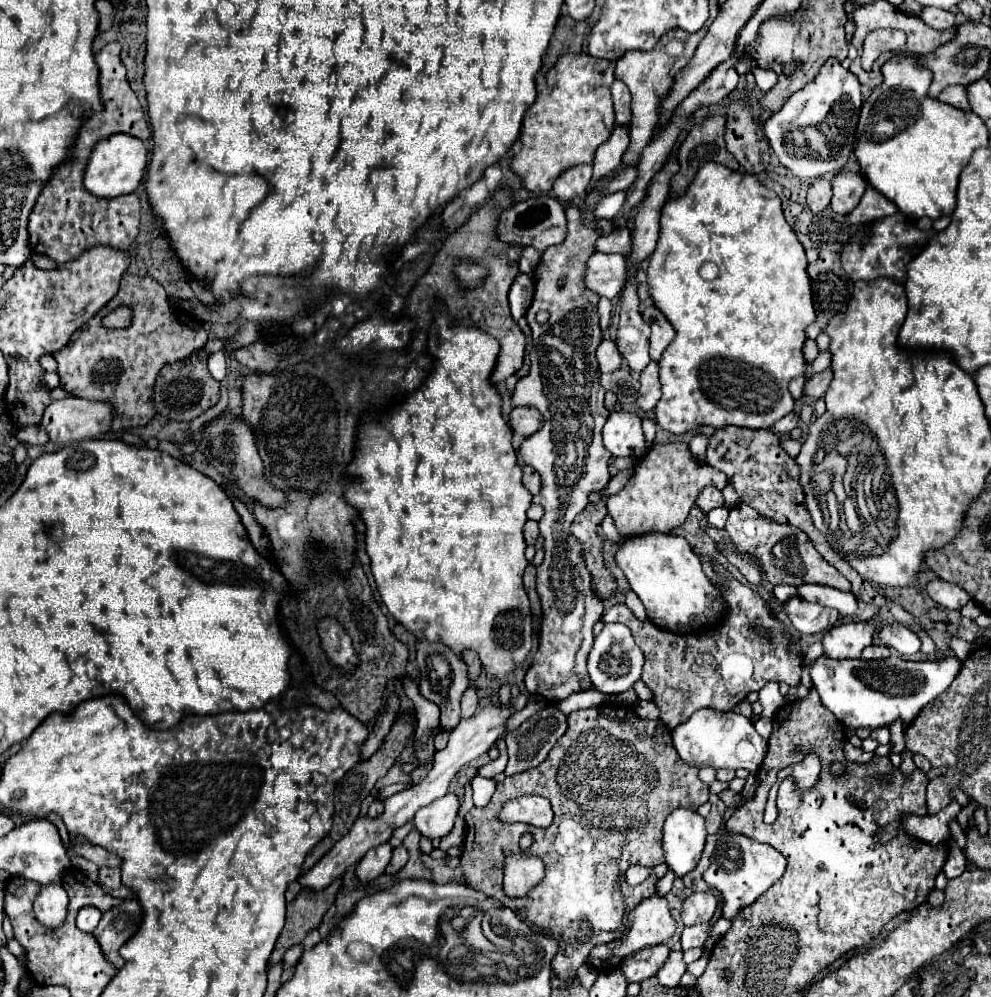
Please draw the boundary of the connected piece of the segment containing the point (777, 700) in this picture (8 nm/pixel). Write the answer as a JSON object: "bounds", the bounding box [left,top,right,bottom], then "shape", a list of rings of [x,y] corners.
{"bounds":[752,682,786,718],"shape":[[[768,682],[758,692],[758,696],[760,696],[760,702],[762,702],[763,707],[759,701],[752,704],[754,716],[761,714],[758,718],[772,718],[774,712],[786,704],[786,698],[778,692],[778,682]]]}

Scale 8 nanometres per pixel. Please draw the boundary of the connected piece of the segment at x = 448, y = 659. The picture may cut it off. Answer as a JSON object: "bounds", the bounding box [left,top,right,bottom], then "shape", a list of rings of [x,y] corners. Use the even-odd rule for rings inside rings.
{"bounds":[416,640,468,730],"shape":[[[418,640],[416,642],[416,662],[420,668],[420,694],[440,706],[440,726],[442,730],[454,730],[454,726],[460,720],[460,698],[464,690],[468,688],[468,668],[464,660],[450,650],[444,642],[428,642],[428,640]]]}

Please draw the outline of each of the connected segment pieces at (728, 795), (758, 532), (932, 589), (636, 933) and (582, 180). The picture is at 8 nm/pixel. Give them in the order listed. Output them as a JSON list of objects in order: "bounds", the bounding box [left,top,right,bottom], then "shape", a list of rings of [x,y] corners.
[{"bounds":[718,788,744,808],"shape":[[[730,788],[722,790],[718,796],[720,796],[720,800],[726,804],[726,808],[738,808],[738,806],[742,806],[742,804],[744,804],[744,796],[742,796],[742,794],[732,792]]]},{"bounds":[724,502,852,592],"shape":[[[744,502],[736,504],[730,510],[730,516],[728,516],[728,522],[724,528],[740,552],[748,552],[752,558],[756,558],[762,564],[766,578],[774,586],[776,584],[800,586],[800,584],[816,582],[816,584],[826,584],[826,586],[838,588],[842,592],[852,592],[850,582],[820,556],[820,552],[814,548],[814,544],[810,542],[806,532],[802,532],[800,528],[790,526],[790,524],[778,524],[766,516],[760,516],[752,506],[746,506]]]},{"bounds":[926,578,970,610],"shape":[[[940,578],[928,582],[926,592],[936,604],[940,604],[946,610],[960,610],[970,600],[970,596],[960,586],[944,582]]]},{"bounds":[588,896,676,970],"shape":[[[650,896],[646,900],[642,900],[630,914],[628,914],[628,928],[626,932],[618,938],[618,940],[612,940],[608,944],[600,944],[600,946],[594,946],[594,950],[590,952],[590,958],[588,958],[588,966],[592,966],[594,970],[612,970],[618,966],[618,962],[626,956],[630,956],[632,952],[638,952],[642,948],[650,948],[650,946],[658,946],[658,944],[666,944],[672,934],[676,932],[676,922],[672,920],[670,916],[670,908],[668,908],[668,902],[666,898],[658,898],[658,896]]]},{"bounds":[552,166,592,202],"shape":[[[572,166],[570,170],[564,170],[560,178],[556,178],[552,192],[556,198],[564,202],[578,200],[586,196],[590,178],[592,178],[592,166]]]}]

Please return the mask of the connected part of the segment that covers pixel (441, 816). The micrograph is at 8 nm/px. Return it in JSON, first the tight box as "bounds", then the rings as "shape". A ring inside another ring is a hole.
{"bounds":[414,794,460,840],"shape":[[[446,794],[418,810],[418,814],[414,814],[414,826],[420,832],[420,836],[440,840],[442,836],[450,834],[454,818],[458,816],[458,808],[460,808],[458,796]]]}

